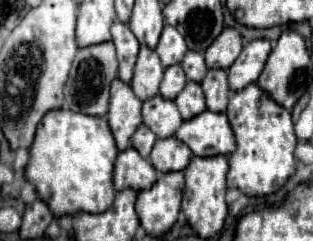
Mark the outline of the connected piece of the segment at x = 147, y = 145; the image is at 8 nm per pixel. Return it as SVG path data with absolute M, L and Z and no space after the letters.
M141 124L141 126L135 130L135 134L131 136L131 146L137 148L137 150L141 152L141 156L149 158L149 152L151 152L155 140L157 140L157 136L155 136L145 124Z

